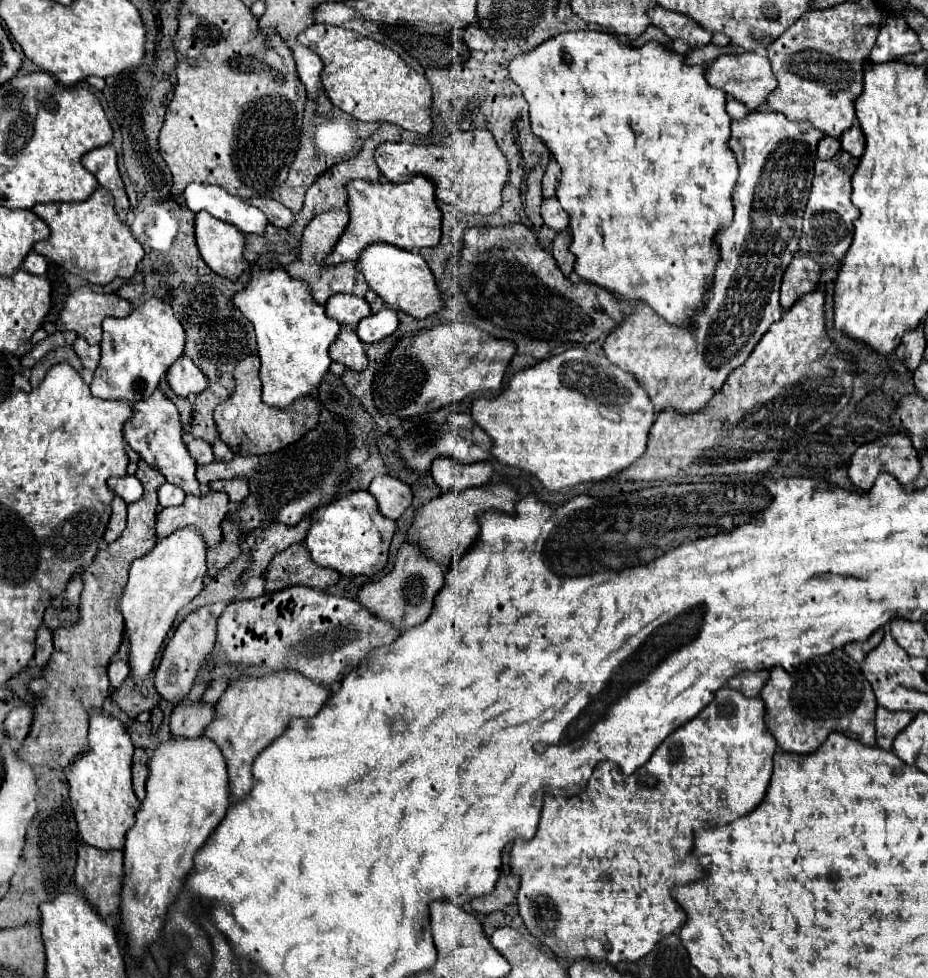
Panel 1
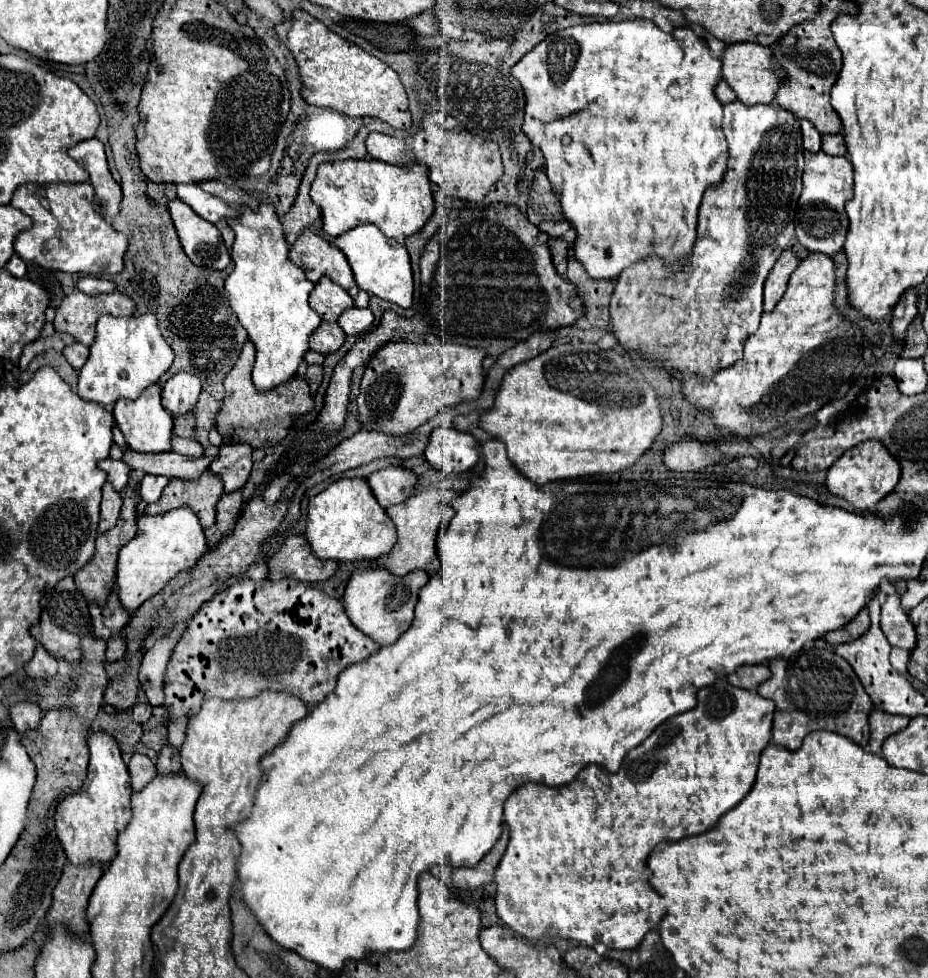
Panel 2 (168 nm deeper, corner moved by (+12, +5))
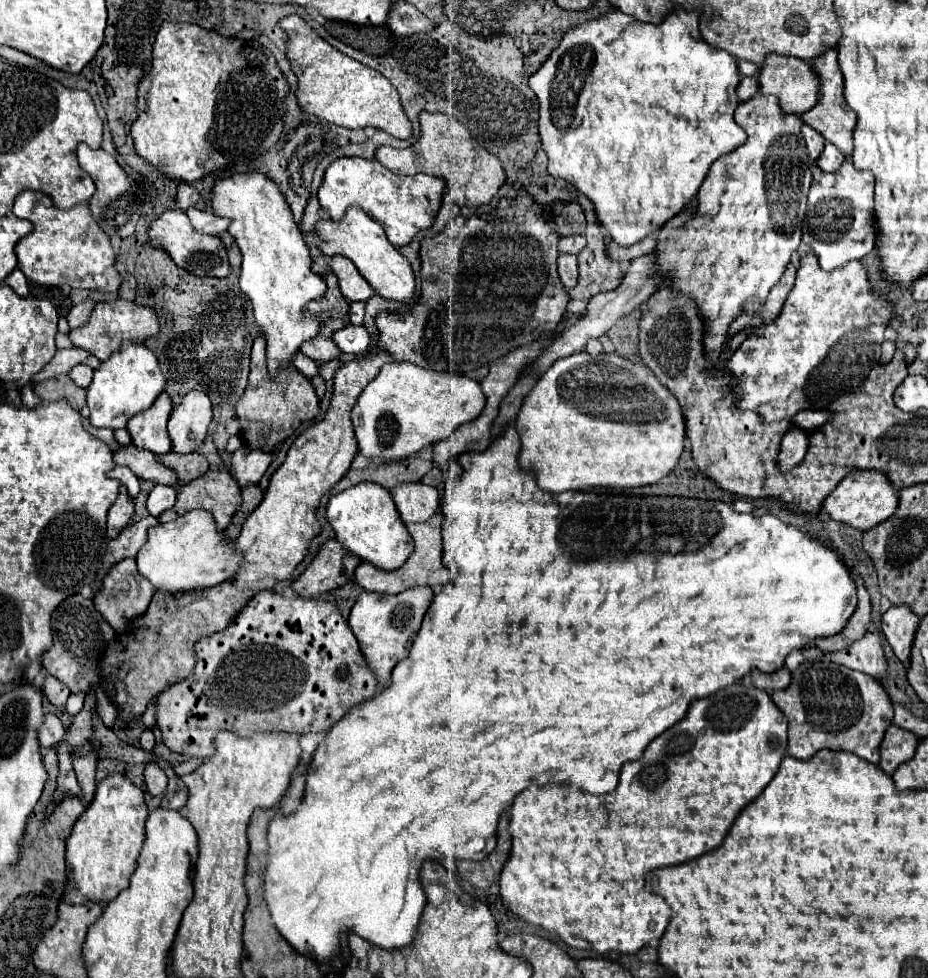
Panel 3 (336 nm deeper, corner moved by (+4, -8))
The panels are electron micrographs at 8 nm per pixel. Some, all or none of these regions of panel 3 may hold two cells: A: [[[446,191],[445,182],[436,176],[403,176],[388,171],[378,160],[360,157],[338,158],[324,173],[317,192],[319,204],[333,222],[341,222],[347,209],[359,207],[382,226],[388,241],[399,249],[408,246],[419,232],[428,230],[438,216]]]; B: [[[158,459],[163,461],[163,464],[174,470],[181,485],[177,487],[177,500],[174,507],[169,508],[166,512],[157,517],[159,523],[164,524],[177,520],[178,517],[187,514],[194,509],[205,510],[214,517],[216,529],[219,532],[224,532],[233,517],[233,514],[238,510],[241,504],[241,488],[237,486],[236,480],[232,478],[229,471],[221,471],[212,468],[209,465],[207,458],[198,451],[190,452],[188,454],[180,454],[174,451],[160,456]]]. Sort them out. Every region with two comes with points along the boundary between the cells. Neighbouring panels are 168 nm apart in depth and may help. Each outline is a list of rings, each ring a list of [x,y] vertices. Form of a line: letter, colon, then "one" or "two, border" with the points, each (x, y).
A: one
B: two, border (211, 467), (191, 481), (181, 483)

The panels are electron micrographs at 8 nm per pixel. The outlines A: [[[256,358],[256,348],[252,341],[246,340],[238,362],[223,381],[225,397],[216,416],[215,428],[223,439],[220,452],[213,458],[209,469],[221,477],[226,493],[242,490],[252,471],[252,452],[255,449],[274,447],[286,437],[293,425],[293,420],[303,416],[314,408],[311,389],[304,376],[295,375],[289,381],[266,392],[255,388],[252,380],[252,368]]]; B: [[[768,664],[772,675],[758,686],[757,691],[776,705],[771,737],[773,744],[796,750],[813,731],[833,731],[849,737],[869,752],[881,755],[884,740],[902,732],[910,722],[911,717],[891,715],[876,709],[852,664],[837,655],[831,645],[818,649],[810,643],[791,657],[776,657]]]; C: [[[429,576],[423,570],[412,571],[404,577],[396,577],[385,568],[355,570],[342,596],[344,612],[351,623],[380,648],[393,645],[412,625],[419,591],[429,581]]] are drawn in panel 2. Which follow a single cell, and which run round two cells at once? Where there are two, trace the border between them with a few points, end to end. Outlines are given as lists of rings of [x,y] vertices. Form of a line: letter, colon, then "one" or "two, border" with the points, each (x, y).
A: two, border (223, 443), (247, 443), (254, 449)
B: two, border (874, 707), (868, 716), (869, 738), (866, 745), (867, 748)
C: one

